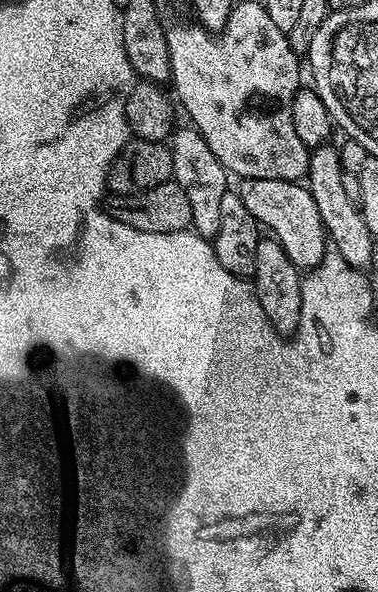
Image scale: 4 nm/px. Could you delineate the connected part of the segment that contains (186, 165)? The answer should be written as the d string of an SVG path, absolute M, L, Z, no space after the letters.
M192 125L178 126L171 136L171 150L173 153L173 179L186 193L188 204L191 205L191 227L198 235L207 240L212 240L215 233L219 233L219 208L227 190L227 172L211 153L207 141L197 132Z

